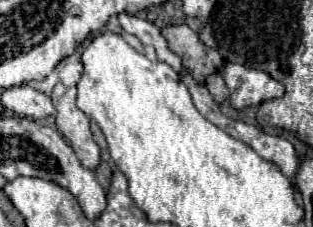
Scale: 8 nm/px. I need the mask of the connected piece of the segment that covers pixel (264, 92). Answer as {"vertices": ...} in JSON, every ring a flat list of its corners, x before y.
{"vertices":[[227,63,221,71,221,77,225,79,225,85,231,91,229,101,235,109,257,107,263,101,279,99,285,93,283,85,271,79,267,73,237,63]]}

